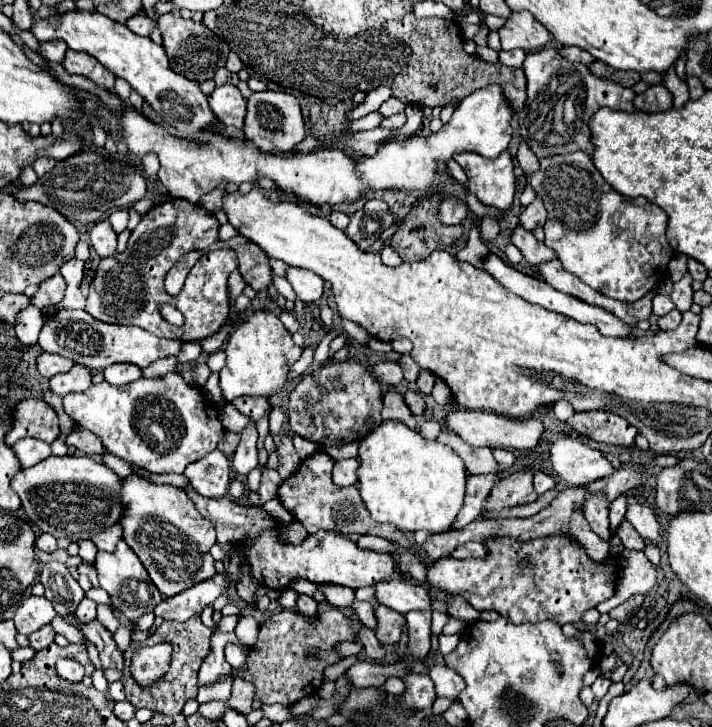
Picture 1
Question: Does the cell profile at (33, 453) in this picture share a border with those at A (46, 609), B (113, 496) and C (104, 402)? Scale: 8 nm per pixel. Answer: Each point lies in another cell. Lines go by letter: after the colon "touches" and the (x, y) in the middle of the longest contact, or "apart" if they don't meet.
A: apart
B: touches (38, 462)
C: apart

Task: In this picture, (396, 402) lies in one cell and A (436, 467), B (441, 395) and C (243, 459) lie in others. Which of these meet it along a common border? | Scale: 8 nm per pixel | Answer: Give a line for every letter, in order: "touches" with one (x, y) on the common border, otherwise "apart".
A: touches (401, 422)
B: apart
C: apart

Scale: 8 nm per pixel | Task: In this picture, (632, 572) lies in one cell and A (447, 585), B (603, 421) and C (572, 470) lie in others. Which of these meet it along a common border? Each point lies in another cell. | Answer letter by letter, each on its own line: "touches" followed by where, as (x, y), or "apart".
A: touches (615, 585)
B: apart
C: apart

